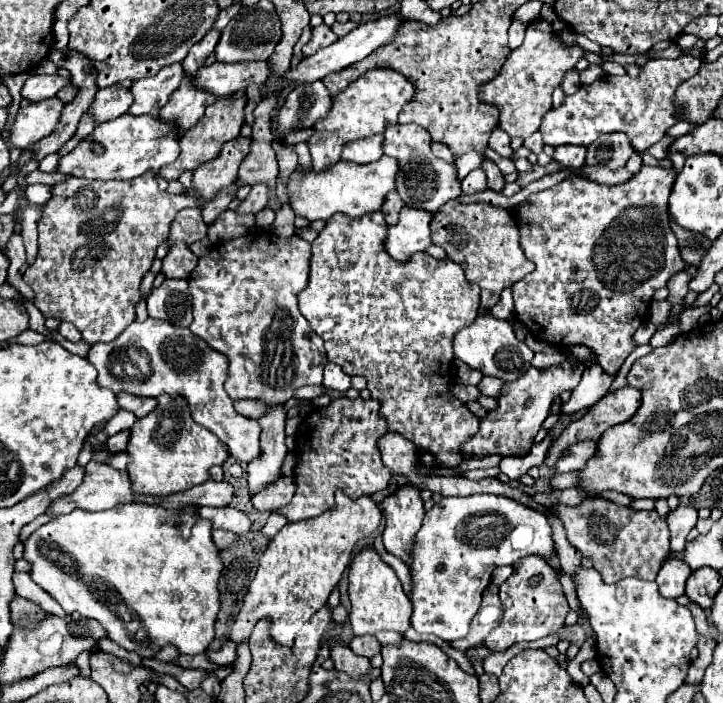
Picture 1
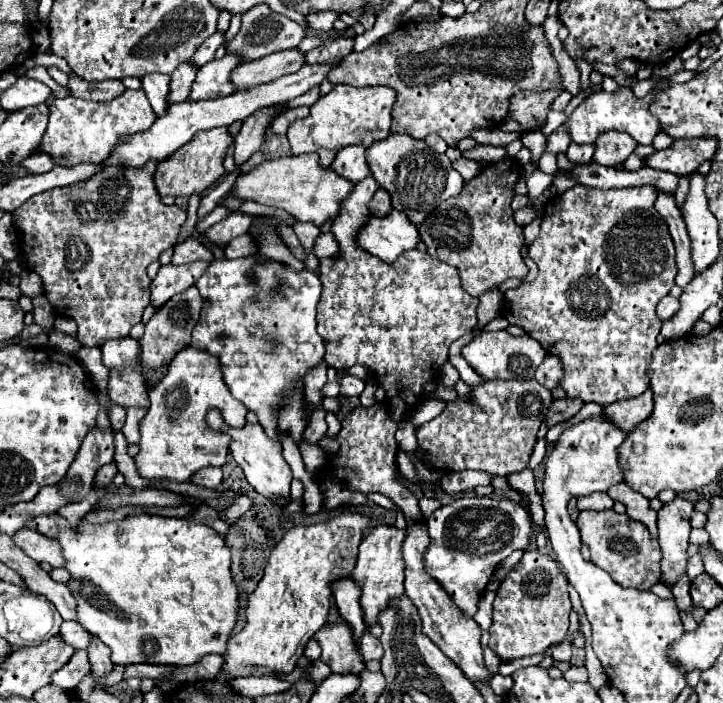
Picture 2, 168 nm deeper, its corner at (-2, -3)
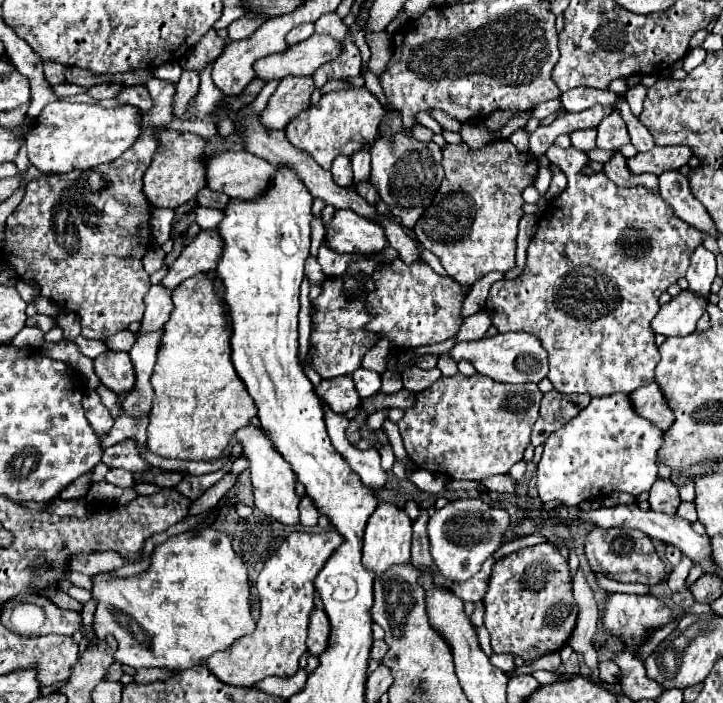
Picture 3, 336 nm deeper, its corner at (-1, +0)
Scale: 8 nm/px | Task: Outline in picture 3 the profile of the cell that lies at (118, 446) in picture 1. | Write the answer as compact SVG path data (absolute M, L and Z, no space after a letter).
M83 474L83 478L77 478L75 482L71 482L71 486L67 486L67 488L59 494L59 498L61 498L61 500L85 498L89 486L91 486L91 474Z

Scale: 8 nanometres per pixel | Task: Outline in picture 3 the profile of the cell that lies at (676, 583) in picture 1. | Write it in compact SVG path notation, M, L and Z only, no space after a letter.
M661 476L655 480L655 484L649 490L649 504L651 510L655 512L665 512L665 514L673 514L677 512L681 498L677 492L677 486L671 480L663 480Z

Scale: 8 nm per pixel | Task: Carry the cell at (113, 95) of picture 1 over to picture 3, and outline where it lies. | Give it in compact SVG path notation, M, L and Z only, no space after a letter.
M67 100L51 102L43 108L41 116L27 134L29 160L43 174L65 174L71 170L87 170L105 162L115 162L141 134L135 112L137 108L129 104L107 110Z

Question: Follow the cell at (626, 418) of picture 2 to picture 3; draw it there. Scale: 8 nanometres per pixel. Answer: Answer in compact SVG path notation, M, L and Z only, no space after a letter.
M651 382L631 394L635 410L643 414L643 418L651 420L655 426L659 426L663 432L673 424L673 410L667 406L667 398L661 392L657 382Z

